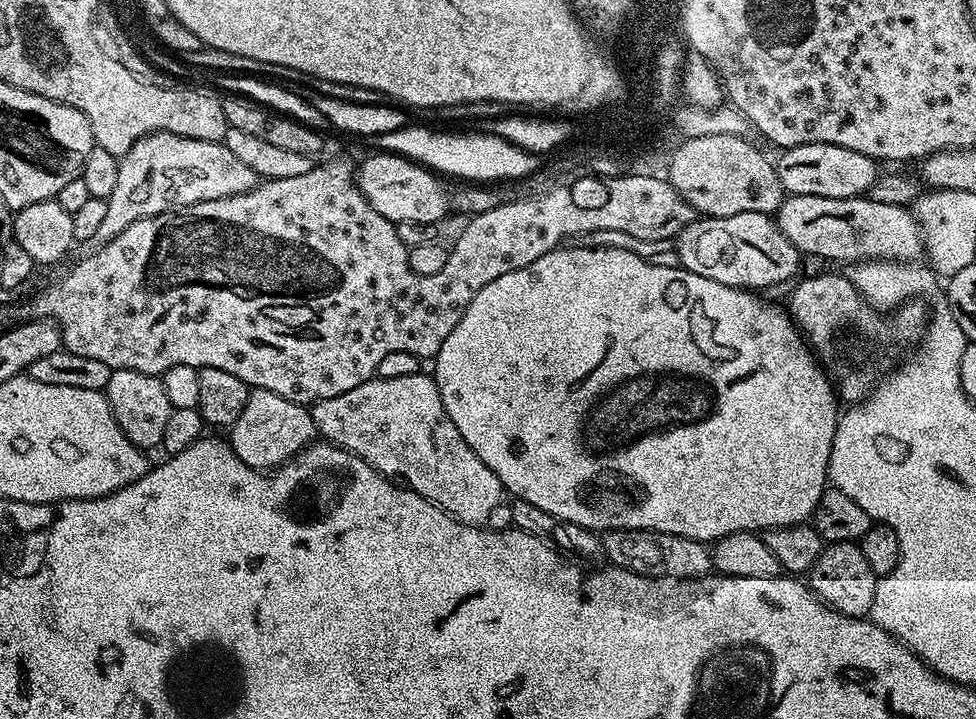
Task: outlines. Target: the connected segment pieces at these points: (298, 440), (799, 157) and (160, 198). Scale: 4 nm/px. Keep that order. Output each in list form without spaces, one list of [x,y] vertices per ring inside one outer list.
[[[254,388],[248,393],[246,407],[242,409],[238,422],[232,424],[230,435],[232,449],[242,462],[246,462],[246,466],[275,470],[313,443],[318,433],[312,413],[305,405],[290,402],[271,390]]]
[[[803,144],[802,146],[794,146],[793,148],[785,148],[779,153],[780,157],[775,157],[774,163],[776,173],[780,179],[780,184],[783,186],[785,193],[790,196],[801,196],[802,194],[814,194],[818,198],[850,198],[851,196],[862,196],[867,193],[869,186],[876,181],[878,175],[877,161],[866,154],[858,154],[858,150],[846,150],[846,146],[834,146],[833,144]]]
[[[151,132],[138,138],[119,161],[118,183],[107,200],[106,214],[91,241],[96,246],[118,238],[126,226],[142,218],[242,194],[258,183],[254,170],[245,166],[223,142],[195,140],[173,132]]]

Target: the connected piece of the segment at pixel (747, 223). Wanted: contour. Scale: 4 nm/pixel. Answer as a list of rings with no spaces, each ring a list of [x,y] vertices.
[[[767,212],[694,218],[674,237],[675,244],[679,267],[731,288],[764,290],[760,288],[784,284],[802,261],[802,253]]]

